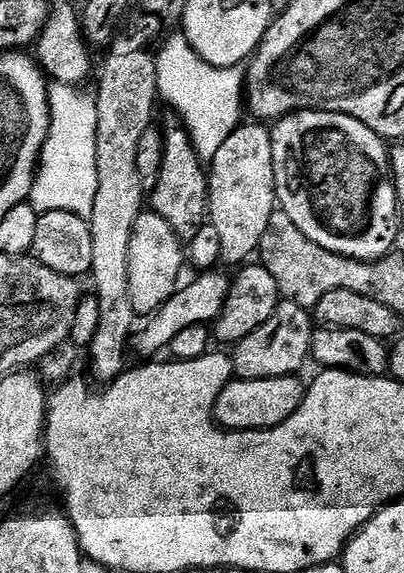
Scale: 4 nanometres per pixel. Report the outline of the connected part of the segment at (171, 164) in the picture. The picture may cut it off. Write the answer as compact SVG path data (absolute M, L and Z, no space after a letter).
M171 117L162 131L164 141L164 165L158 174L158 184L148 195L149 206L178 234L178 238L188 241L208 219L209 185L208 171L204 160L190 139L189 133L177 118Z

